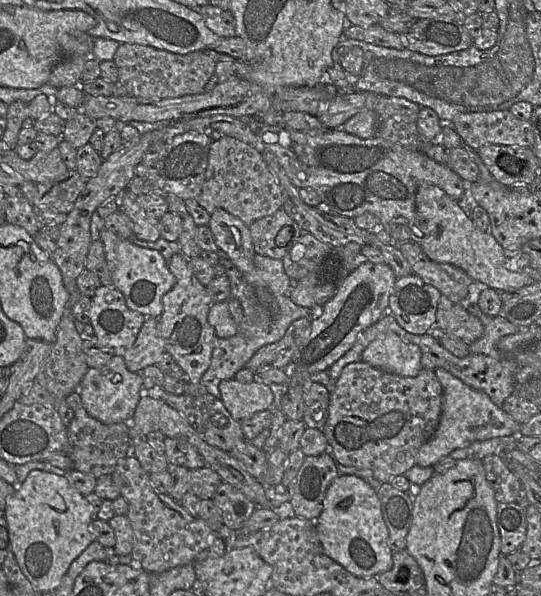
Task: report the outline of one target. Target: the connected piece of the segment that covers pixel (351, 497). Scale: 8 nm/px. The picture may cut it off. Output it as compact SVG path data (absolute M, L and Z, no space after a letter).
M339 475L327 489L323 510L314 523L326 555L352 575L361 578L377 577L392 568L393 551L389 546L388 528L382 516L379 498L376 490L362 478L355 475Z

